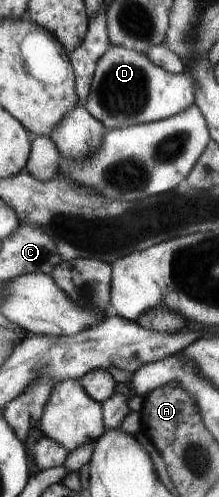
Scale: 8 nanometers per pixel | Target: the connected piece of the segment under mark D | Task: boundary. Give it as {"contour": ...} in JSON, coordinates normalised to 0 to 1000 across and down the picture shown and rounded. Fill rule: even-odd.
{"contour":[[[502,91],[498,99],[452,117],[434,153],[425,153],[411,173],[416,183],[397,207],[402,225],[489,260],[749,241],[849,221],[895,201],[895,159],[877,155],[872,147],[763,147],[763,141],[689,127],[653,107],[530,91]]]}

